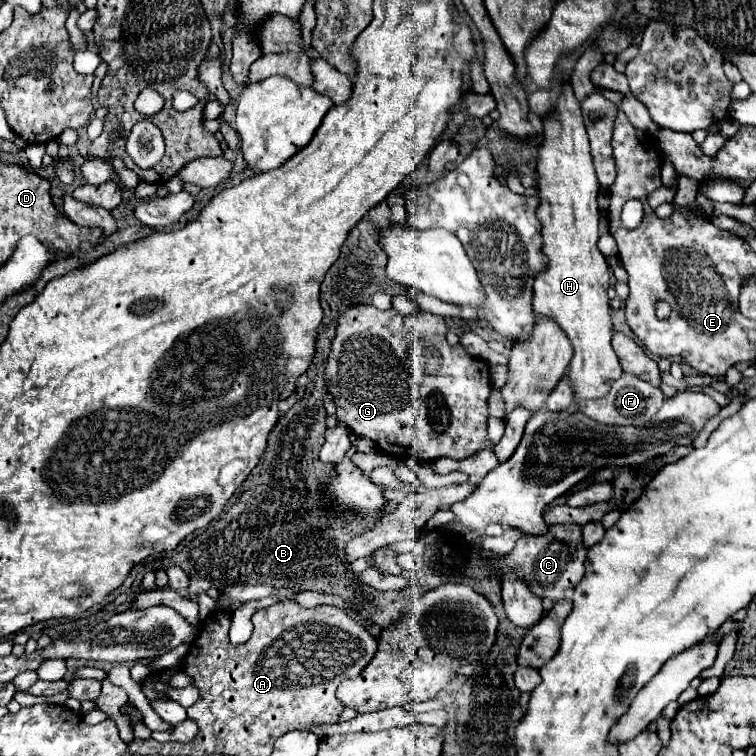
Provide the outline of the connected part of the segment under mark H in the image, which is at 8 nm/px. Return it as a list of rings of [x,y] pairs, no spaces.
[[[570,85],[558,99],[556,113],[544,117],[544,145],[538,155],[538,177],[540,207],[536,213],[542,225],[542,255],[546,257],[546,267],[534,277],[532,307],[534,313],[556,319],[574,347],[574,357],[566,371],[574,383],[574,395],[578,399],[602,397],[608,393],[608,379],[620,377],[622,367],[610,345],[612,319],[606,297],[610,281],[608,265],[596,247],[600,217],[596,197],[600,183],[592,169],[580,103]]]

